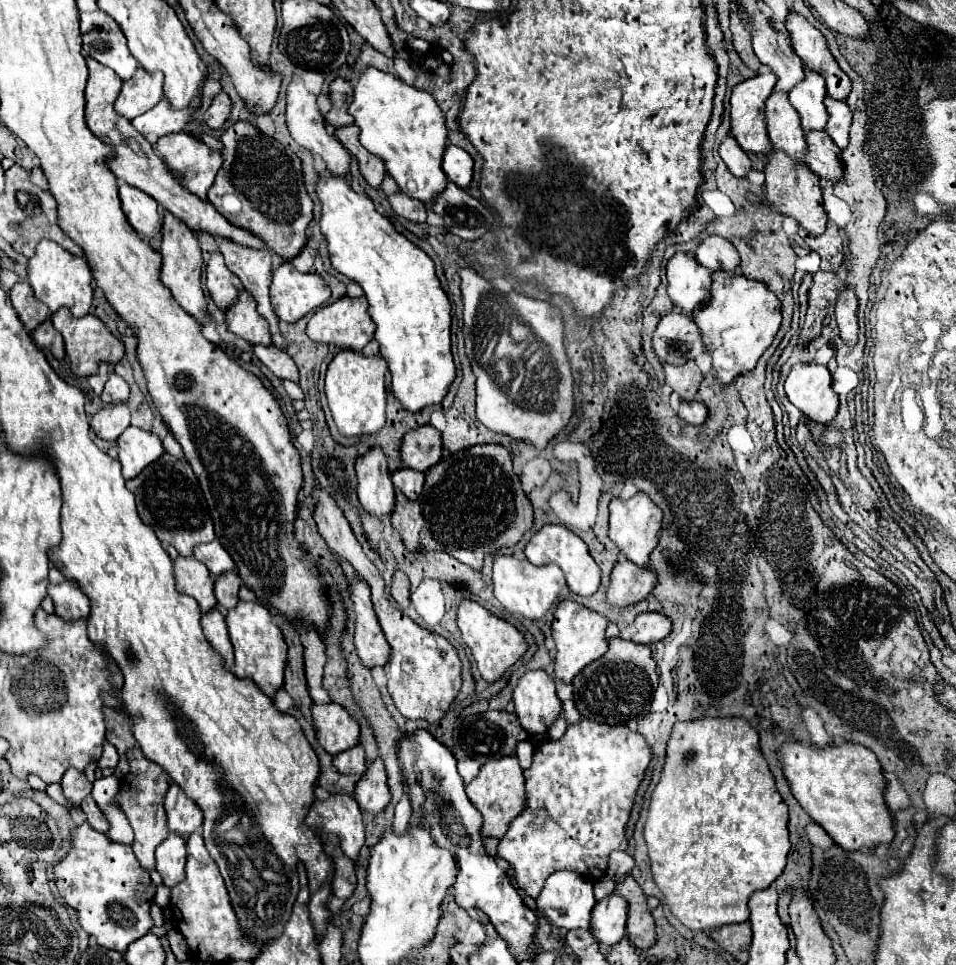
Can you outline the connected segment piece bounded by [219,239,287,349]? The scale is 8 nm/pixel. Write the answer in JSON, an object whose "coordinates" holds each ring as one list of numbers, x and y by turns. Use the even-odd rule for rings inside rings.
{"coordinates":[[219,239,219,251,223,251,227,267,241,279,245,289,255,297,257,311,269,321,273,345,287,349,287,341,279,335,279,319,273,311,269,285,271,285,271,251,243,247,231,239]]}

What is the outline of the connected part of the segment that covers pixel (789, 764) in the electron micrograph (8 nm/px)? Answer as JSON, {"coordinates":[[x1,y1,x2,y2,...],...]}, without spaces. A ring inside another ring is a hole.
{"coordinates":[[785,743,779,757,785,765,785,777,791,783,793,795,839,847,845,851,861,851,893,841,893,815,883,795,883,767,871,749,855,743,843,743,839,747,829,745,827,749]]}

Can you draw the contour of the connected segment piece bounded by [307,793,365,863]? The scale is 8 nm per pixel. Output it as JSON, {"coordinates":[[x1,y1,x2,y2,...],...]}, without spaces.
{"coordinates":[[345,793,331,795,327,801,315,801,307,823,321,833,337,833,345,855,357,863,359,851,365,845,365,825,357,801]]}

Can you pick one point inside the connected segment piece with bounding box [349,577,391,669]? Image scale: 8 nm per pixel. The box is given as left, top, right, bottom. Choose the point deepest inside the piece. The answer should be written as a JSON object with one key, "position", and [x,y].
{"position":[372,647]}

